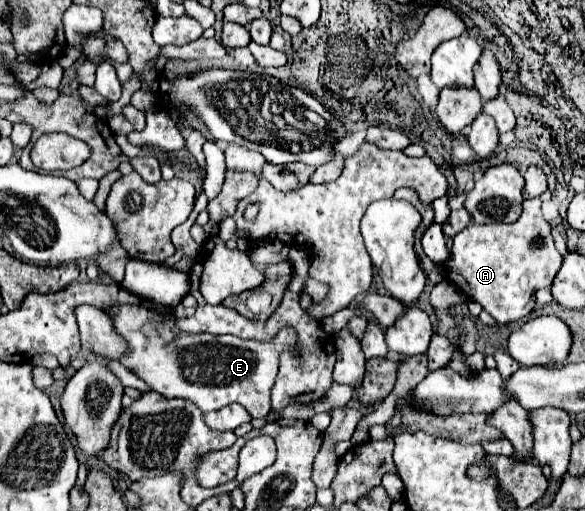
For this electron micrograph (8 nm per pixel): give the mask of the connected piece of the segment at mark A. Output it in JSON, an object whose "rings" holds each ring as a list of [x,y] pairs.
{"rings":[[[529,198],[523,202],[521,218],[513,224],[477,224],[471,222],[453,238],[451,256],[445,262],[447,280],[451,280],[463,294],[471,300],[477,300],[485,312],[489,312],[499,324],[509,324],[525,318],[535,304],[535,292],[539,288],[551,288],[555,274],[561,268],[561,254],[557,252],[551,226],[545,222],[541,214],[541,198]]]}

